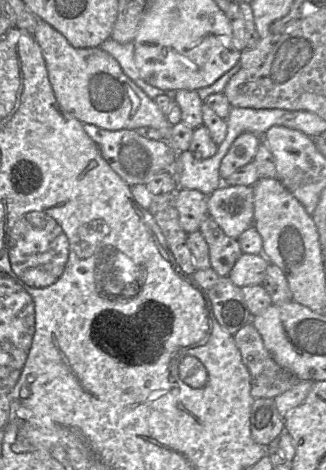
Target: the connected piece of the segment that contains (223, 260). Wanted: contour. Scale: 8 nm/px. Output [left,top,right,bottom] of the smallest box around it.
[199,215,243,277]

